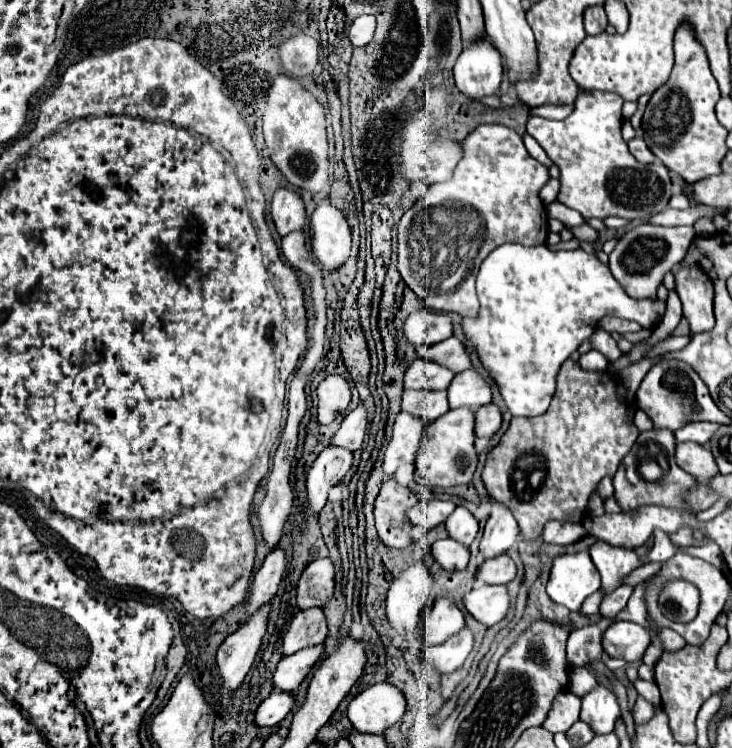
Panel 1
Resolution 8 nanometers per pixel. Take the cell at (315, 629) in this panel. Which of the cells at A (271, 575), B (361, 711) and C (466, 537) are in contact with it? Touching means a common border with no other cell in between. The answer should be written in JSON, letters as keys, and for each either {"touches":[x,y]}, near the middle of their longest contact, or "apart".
{"A":"apart","B":"apart","C":"apart"}

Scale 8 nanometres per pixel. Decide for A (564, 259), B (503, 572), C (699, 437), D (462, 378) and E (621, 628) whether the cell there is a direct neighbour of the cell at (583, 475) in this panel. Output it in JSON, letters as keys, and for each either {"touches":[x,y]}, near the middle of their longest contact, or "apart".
{"A":{"touches":[551,397]},"B":"apart","C":"apart","D":"apart","E":"apart"}

